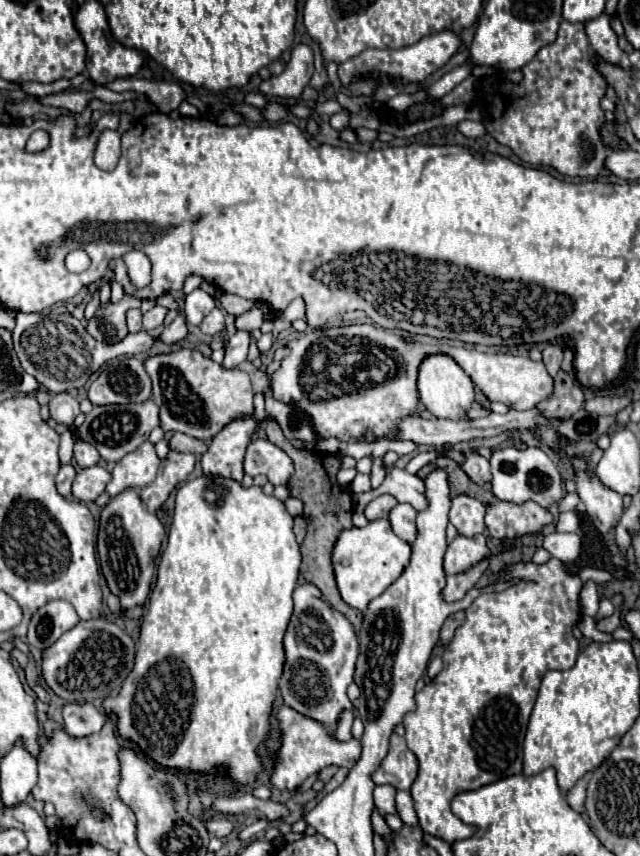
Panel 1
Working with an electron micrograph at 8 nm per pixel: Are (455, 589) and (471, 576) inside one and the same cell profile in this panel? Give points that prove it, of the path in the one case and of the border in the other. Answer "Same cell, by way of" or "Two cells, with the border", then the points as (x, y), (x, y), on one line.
Same cell, by way of (457, 591)

